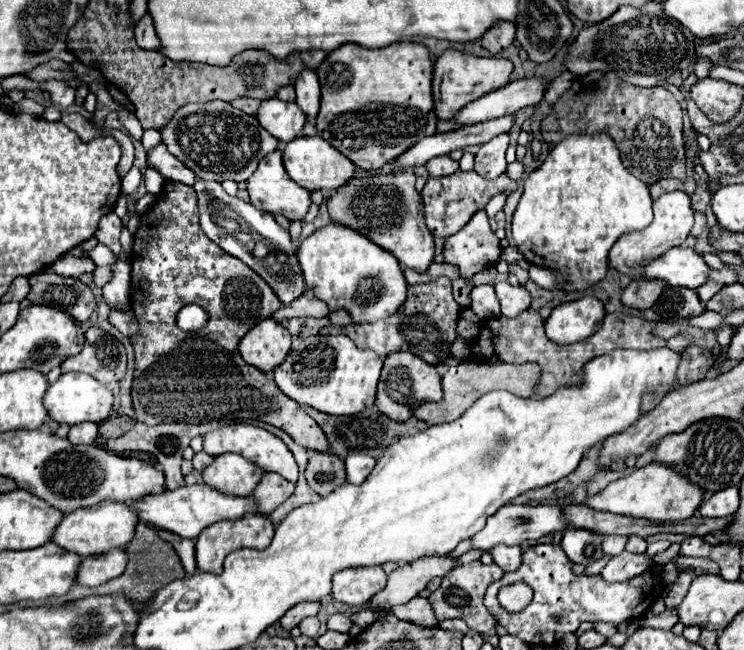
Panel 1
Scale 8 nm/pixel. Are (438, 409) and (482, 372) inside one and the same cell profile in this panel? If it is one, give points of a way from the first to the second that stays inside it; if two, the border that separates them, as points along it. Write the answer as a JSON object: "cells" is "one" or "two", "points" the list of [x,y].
{"cells":"one","points":[[458,390]]}

